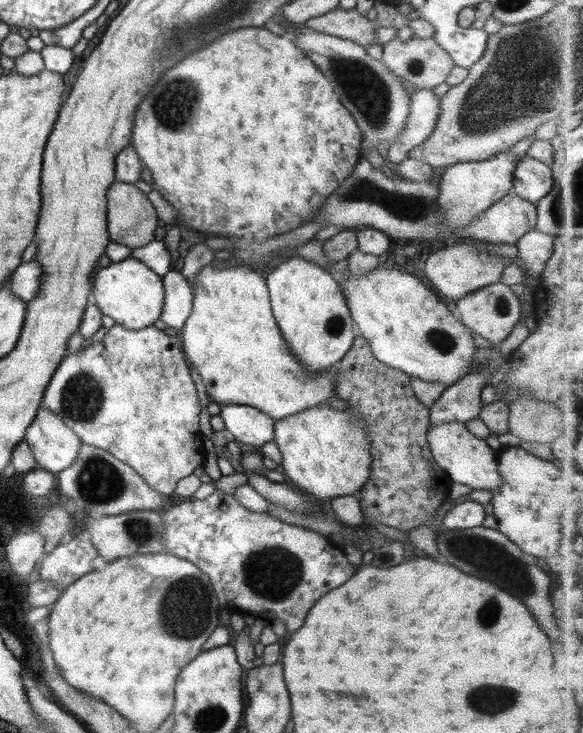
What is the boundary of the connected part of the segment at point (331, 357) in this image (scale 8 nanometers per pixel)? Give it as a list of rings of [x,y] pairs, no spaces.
[[[300,256],[280,264],[266,276],[265,281],[274,318],[294,358],[313,373],[338,365],[357,334],[340,284],[326,269]]]

